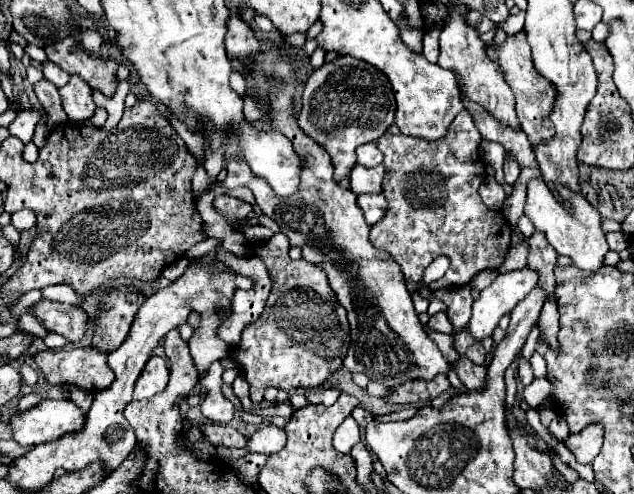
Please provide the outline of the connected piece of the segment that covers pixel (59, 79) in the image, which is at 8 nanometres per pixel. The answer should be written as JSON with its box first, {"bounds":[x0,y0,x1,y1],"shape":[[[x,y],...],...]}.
{"bounds":[42,61,68,87],"shape":[[[44,61],[42,63],[42,73],[44,73],[44,77],[50,81],[50,83],[54,83],[56,87],[62,87],[62,85],[66,85],[68,83],[68,73],[64,73],[56,63],[52,63],[52,61]]]}

